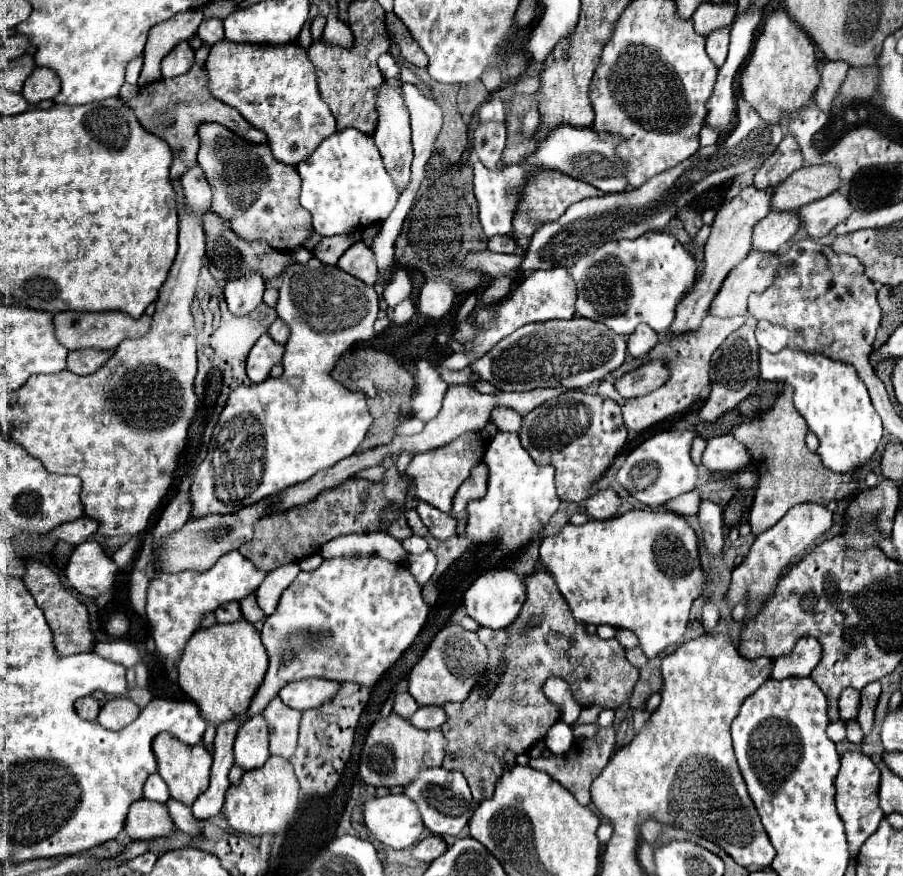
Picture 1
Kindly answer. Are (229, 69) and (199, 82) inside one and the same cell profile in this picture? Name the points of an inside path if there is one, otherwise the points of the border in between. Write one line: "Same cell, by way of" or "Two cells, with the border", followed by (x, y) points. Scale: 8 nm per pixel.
Two cells, with the border (205, 63), (209, 76), (209, 87), (213, 97), (234, 107), (245, 118), (245, 121), (263, 131), (267, 140)

